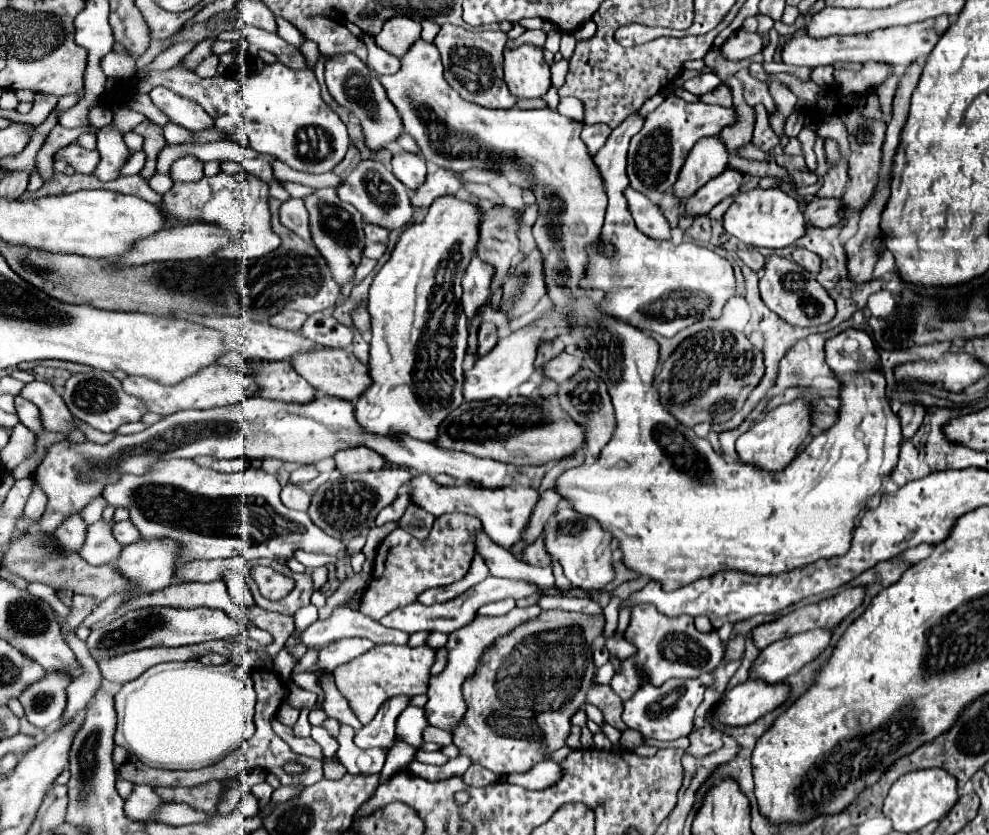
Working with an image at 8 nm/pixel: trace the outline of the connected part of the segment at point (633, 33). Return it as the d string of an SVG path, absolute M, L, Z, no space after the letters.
M631 24L620 27L614 34L615 40L623 47L633 47L641 45L647 41L653 41L661 35L673 35L677 33L675 29L665 29L665 27L647 27L647 25Z

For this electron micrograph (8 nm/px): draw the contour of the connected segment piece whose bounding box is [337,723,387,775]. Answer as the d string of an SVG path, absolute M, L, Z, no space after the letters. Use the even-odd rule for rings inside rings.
M341 723L341 731L339 731L339 751L337 757L341 759L341 763L347 767L349 773L353 775L372 775L380 773L385 760L385 749L373 748L361 751L353 745L354 729L346 724Z

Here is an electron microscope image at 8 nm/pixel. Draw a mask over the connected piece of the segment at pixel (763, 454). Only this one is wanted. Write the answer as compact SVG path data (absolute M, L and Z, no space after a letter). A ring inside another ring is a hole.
M795 399L793 403L779 405L777 409L765 413L761 421L753 423L749 431L745 431L737 439L737 455L743 463L751 463L759 469L781 471L785 469L785 465L789 465L789 461L793 461L801 443L807 439L809 425L811 425L811 417L809 417L809 405L805 405L805 401Z

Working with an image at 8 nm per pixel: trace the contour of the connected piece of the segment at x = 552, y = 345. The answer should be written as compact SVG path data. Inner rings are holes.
M555 337L553 341L545 341L545 343L541 343L541 349L539 349L539 353L537 353L537 369L541 369L541 363L545 363L545 361L549 361L549 359L553 359L555 355L559 355L561 351L563 351L563 341L561 341L561 337Z

